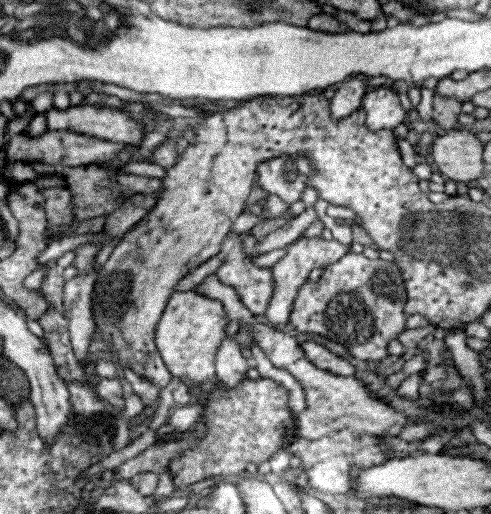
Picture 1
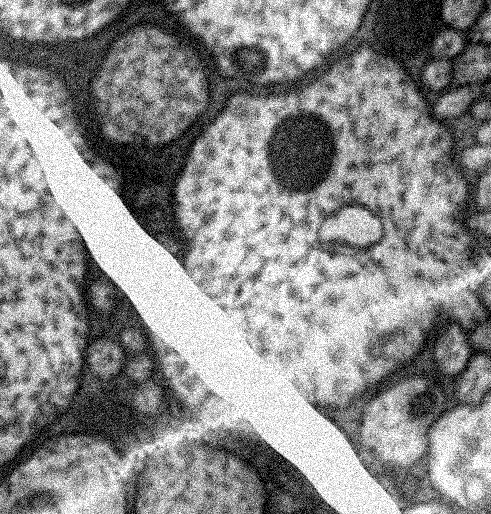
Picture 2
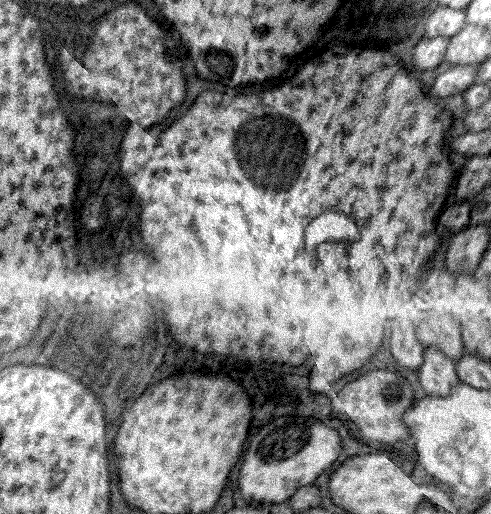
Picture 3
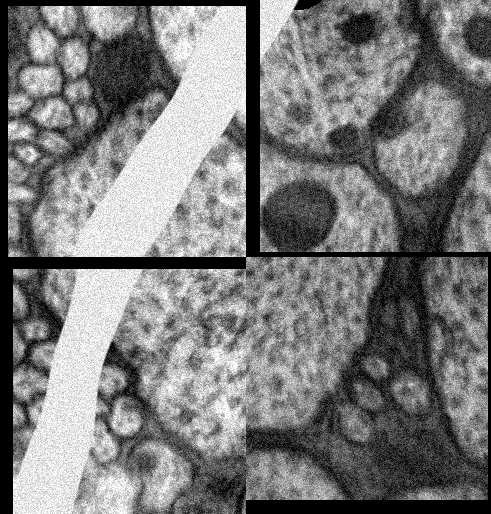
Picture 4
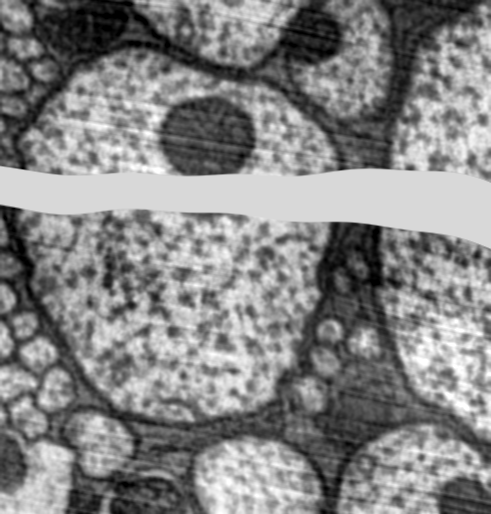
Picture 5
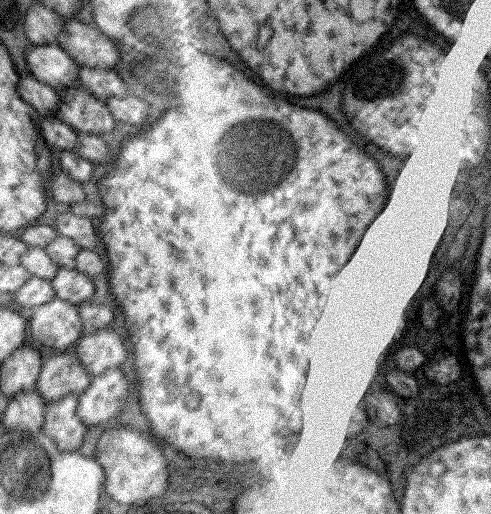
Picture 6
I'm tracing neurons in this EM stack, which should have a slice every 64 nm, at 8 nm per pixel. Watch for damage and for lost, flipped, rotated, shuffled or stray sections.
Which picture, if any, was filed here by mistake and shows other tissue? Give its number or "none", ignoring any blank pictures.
1

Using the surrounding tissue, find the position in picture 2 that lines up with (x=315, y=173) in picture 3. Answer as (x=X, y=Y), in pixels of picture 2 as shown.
(x=341, y=169)

